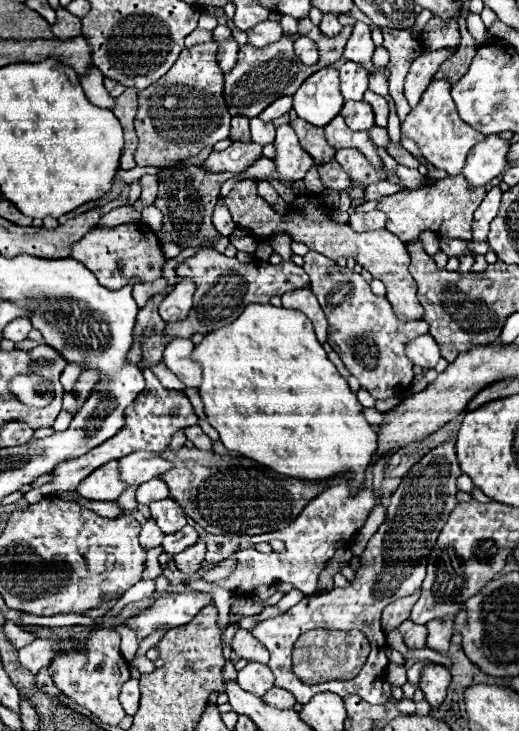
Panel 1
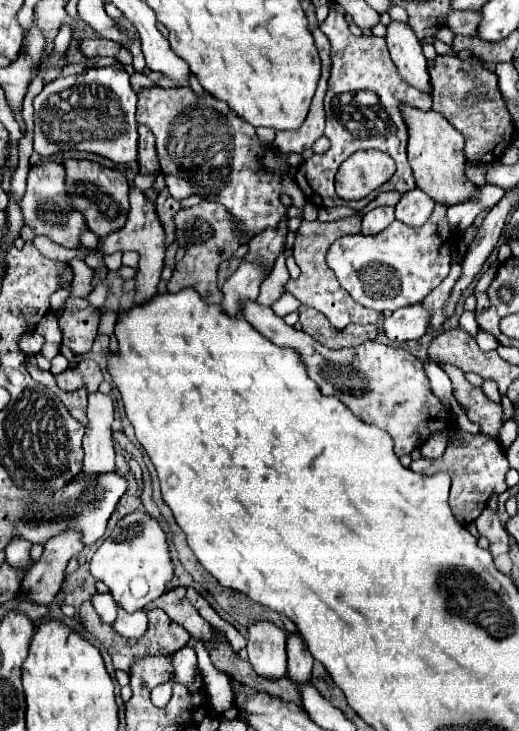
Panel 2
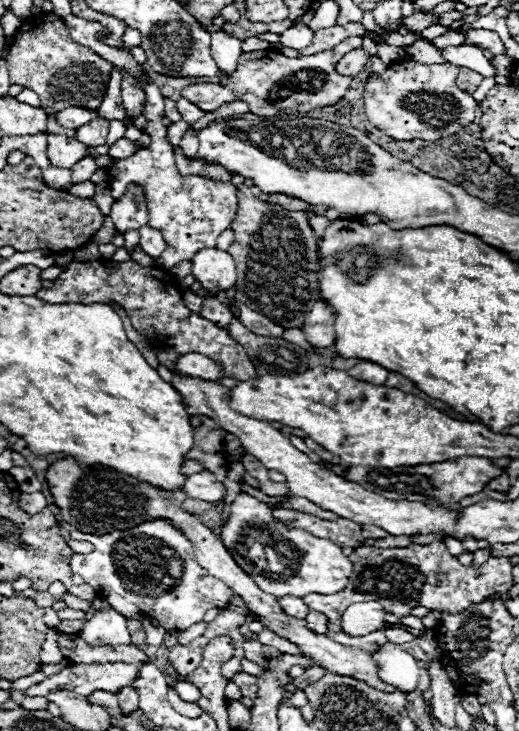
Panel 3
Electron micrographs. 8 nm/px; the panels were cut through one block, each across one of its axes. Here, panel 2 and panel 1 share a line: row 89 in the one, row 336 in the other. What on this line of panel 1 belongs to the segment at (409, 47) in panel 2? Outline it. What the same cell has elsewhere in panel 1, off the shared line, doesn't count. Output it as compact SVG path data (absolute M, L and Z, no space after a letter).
M422 334L412 338L406 344L406 356L422 368L434 368L436 362L440 360L440 350L438 344L434 342L434 338L430 338L430 334Z

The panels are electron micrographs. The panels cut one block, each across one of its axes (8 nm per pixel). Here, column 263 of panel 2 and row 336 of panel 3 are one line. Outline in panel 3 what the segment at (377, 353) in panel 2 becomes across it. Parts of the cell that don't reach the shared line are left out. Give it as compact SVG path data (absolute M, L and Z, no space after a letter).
M316 302L302 326L306 340L316 348L328 348L334 344L334 310L326 302Z

